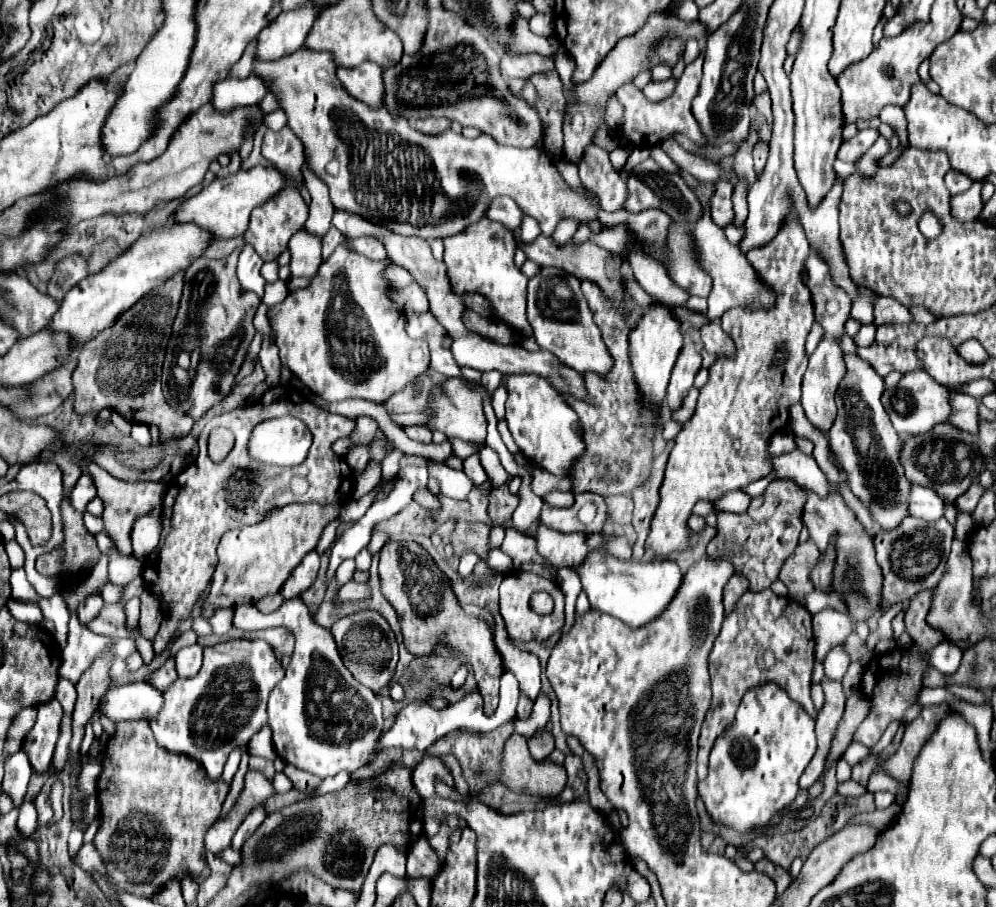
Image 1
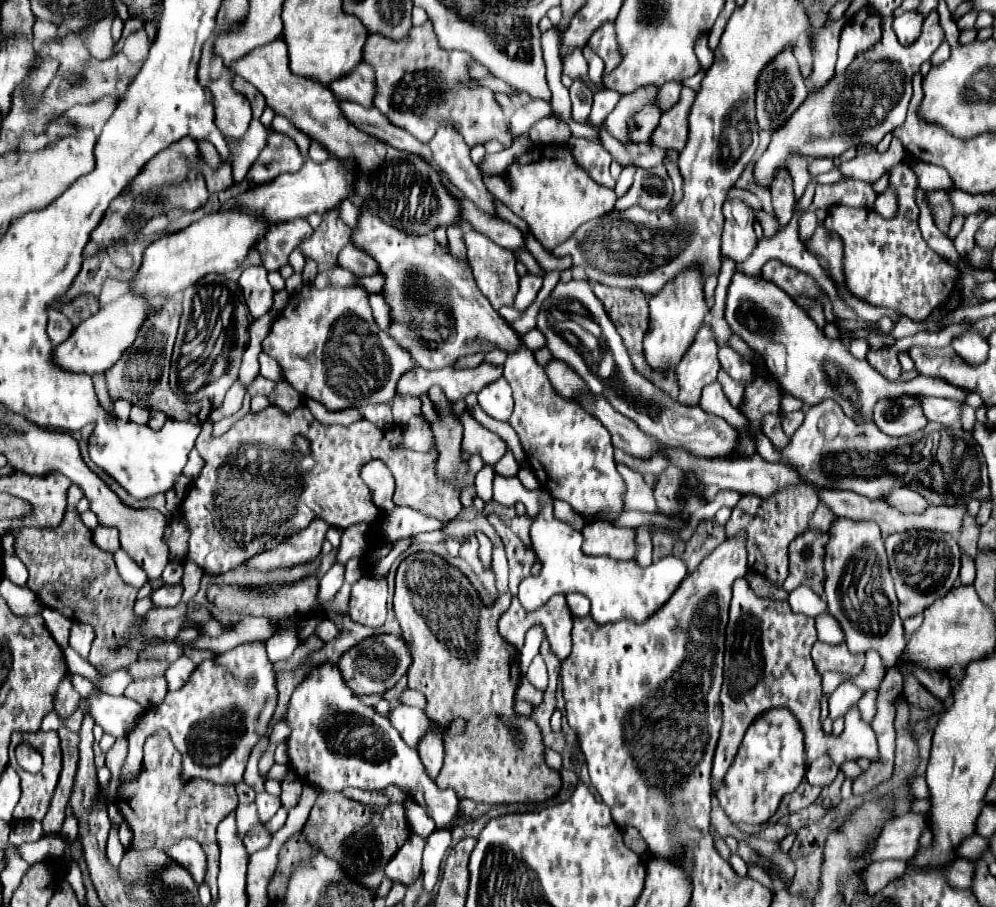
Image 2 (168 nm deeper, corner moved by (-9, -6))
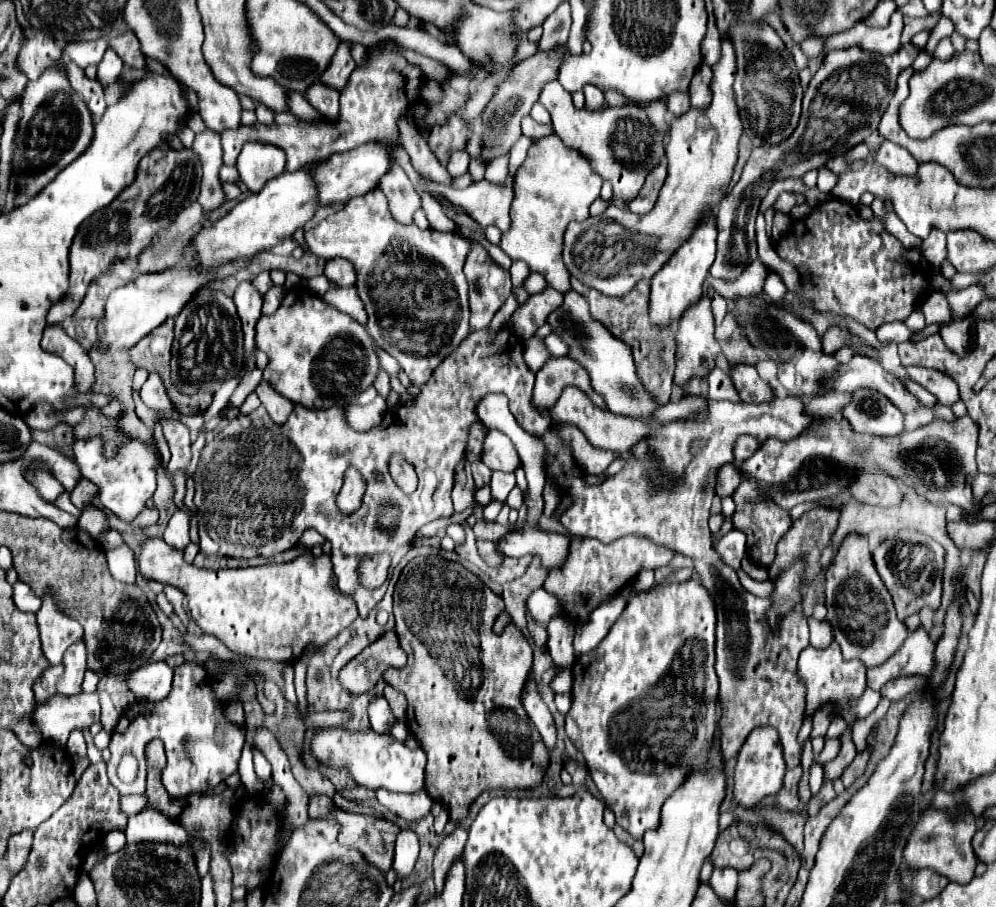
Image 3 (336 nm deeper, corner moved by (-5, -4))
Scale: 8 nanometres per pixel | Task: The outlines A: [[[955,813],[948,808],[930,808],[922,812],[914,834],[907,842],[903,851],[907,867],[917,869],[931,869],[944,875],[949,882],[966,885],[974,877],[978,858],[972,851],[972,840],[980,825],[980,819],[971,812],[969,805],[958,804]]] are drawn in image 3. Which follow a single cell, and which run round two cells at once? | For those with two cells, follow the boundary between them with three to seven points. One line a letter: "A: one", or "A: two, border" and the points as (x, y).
A: one

